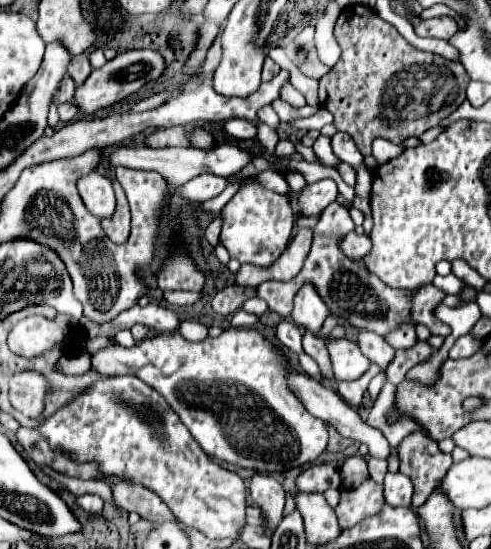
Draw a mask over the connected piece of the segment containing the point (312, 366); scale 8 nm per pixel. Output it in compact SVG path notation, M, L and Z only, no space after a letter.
M300 354L300 356L298 356L298 360L300 360L302 370L304 370L308 376L312 376L312 378L314 378L314 380L318 380L318 382L322 382L322 376L320 376L318 364L316 364L308 354Z

